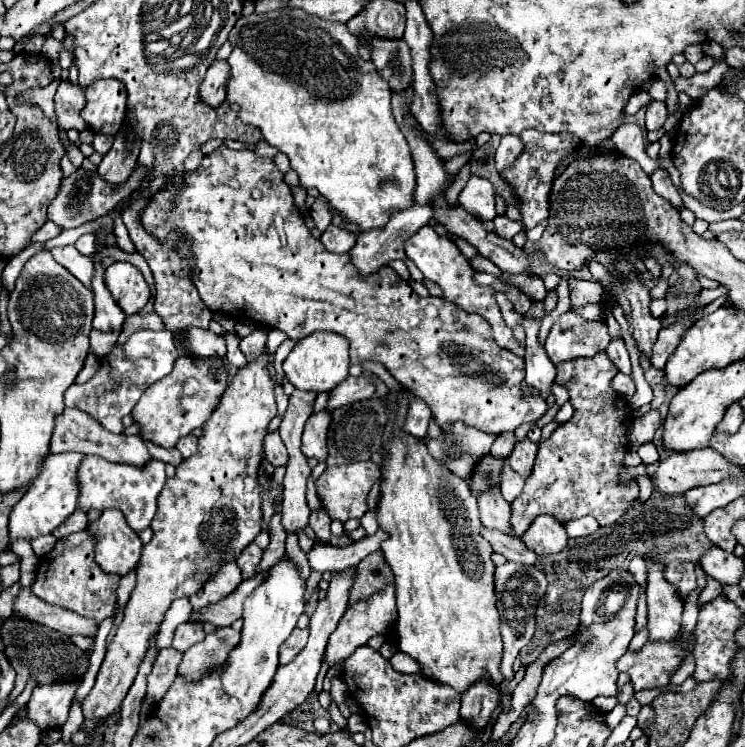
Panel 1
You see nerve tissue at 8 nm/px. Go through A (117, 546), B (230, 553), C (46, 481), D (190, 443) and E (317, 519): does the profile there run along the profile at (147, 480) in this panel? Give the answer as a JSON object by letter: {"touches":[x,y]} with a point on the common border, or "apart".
{"A":{"touches":[124,517]},"B":{"touches":[156,502]},"C":{"touches":[77,481]},"D":"apart","E":"apart"}

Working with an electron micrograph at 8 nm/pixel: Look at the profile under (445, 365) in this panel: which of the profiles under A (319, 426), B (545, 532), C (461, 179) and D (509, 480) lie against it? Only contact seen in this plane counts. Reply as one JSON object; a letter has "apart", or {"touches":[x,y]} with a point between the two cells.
{"A":"apart","B":"apart","C":"apart","D":"apart"}

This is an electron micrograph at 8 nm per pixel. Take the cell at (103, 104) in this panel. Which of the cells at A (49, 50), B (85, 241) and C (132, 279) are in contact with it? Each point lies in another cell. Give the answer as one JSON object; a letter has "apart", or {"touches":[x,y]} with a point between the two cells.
{"A":"apart","B":"apart","C":"apart"}

